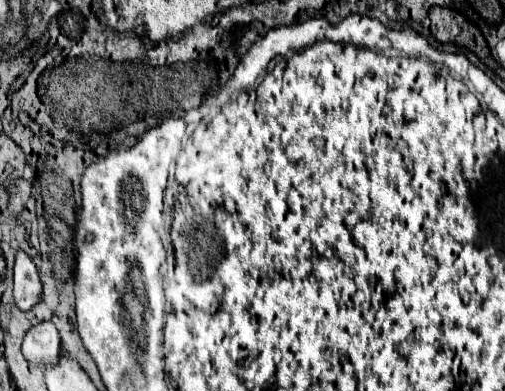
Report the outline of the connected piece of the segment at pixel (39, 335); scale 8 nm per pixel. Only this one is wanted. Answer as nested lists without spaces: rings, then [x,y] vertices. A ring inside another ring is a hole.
[[[43,321],[35,325],[23,341],[23,355],[29,361],[35,361],[43,367],[43,363],[53,363],[61,349],[59,333],[51,321]]]

